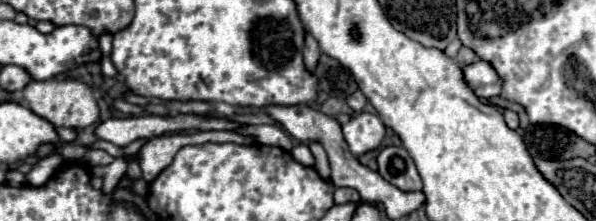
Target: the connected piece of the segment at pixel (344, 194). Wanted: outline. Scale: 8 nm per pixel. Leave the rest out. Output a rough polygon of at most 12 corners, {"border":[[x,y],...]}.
{"border":[[335,189],[335,203],[361,201],[355,189]]}

